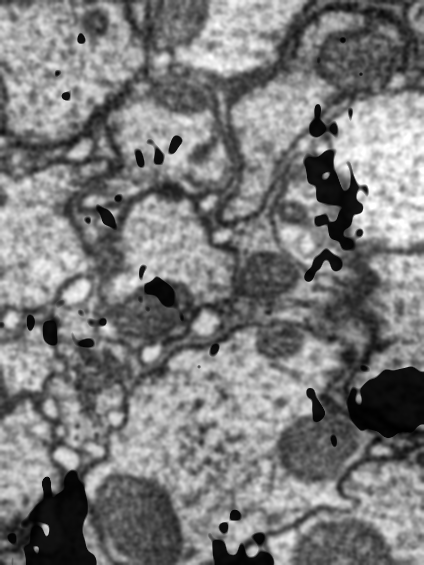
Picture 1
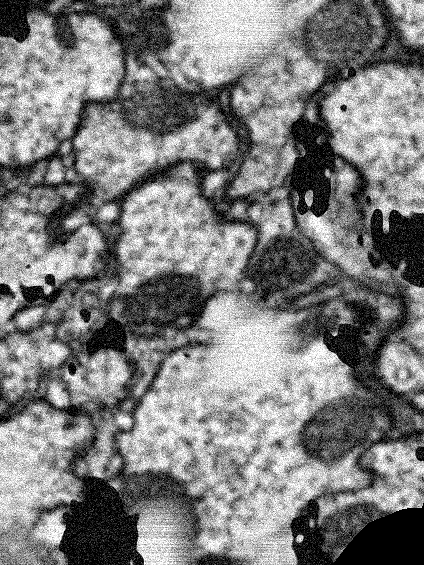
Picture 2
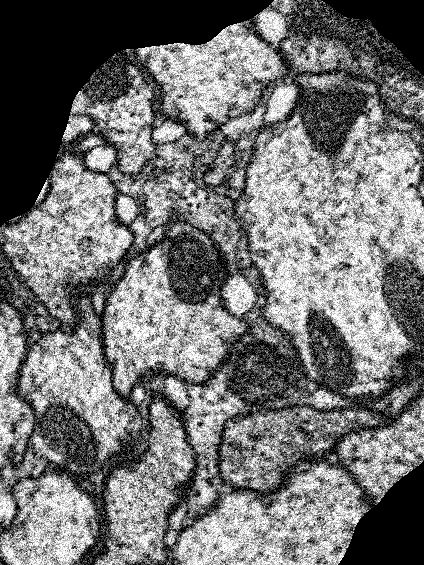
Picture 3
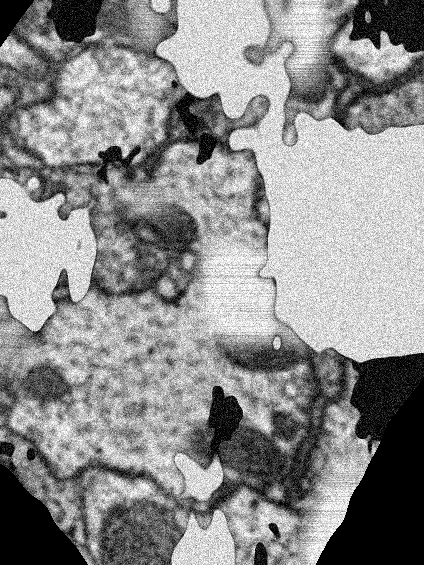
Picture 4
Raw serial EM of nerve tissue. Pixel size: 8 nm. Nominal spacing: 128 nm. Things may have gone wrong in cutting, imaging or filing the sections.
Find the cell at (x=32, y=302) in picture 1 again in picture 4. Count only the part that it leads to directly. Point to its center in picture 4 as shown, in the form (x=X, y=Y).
(x=113, y=108)

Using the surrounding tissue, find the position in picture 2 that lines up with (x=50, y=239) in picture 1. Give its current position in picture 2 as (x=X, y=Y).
(x=15, y=268)

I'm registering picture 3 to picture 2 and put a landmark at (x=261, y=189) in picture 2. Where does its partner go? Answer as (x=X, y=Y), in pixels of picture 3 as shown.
(x=176, y=405)

